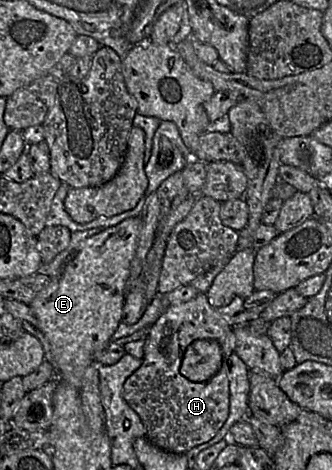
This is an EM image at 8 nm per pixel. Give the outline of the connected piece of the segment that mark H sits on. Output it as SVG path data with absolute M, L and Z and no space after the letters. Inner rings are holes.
M205 294L187 302L169 305L157 321L148 328L145 338L144 355L141 366L124 382L123 398L127 404L140 416L145 428L146 438L160 449L184 454L190 449L211 440L224 425L229 415L229 380L228 361L235 353L236 334L233 327L212 307ZM198 339L214 339L222 349L223 368L205 382L192 382L180 374L180 365L187 347Z

